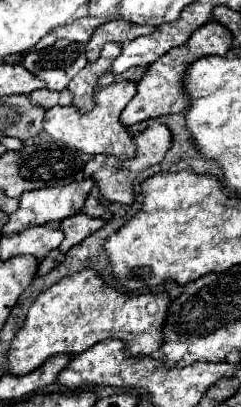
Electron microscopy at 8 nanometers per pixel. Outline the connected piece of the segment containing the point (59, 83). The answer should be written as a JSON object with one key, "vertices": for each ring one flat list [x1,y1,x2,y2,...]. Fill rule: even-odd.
{"vertices":[[55,41,55,45,41,49,41,51,29,51,23,57,23,67,45,81,45,87,49,91,61,91,67,87,67,83,87,65,87,59,83,57,83,45,81,43,71,43,71,41]]}

